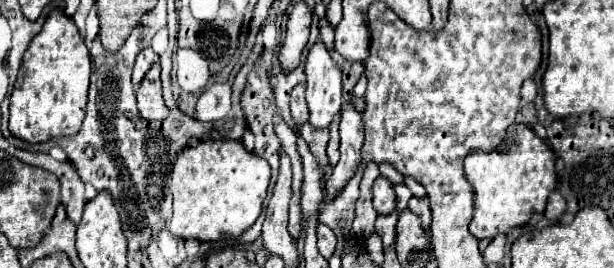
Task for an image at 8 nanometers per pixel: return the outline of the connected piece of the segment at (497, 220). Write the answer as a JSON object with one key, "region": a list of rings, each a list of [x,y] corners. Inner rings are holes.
{"region":[[[512,124],[498,150],[468,154],[464,160],[464,172],[474,188],[474,218],[470,222],[470,234],[478,240],[492,240],[514,226],[526,224],[532,214],[542,214],[550,192],[556,188],[554,156],[546,148],[546,142],[526,124]]]}

